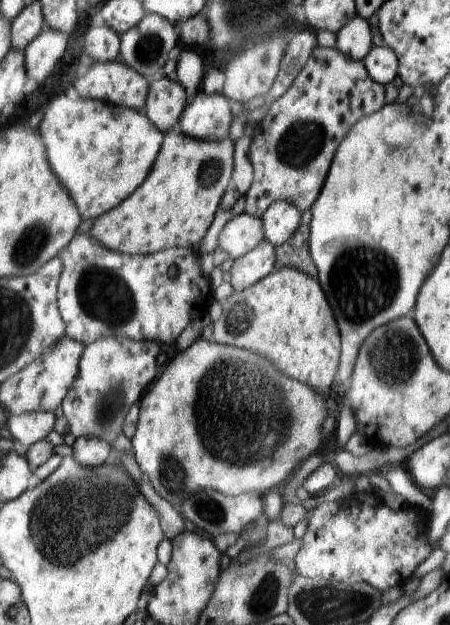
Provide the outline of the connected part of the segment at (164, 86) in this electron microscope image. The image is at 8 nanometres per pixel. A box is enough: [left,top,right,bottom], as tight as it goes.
[144,77,185,132]

